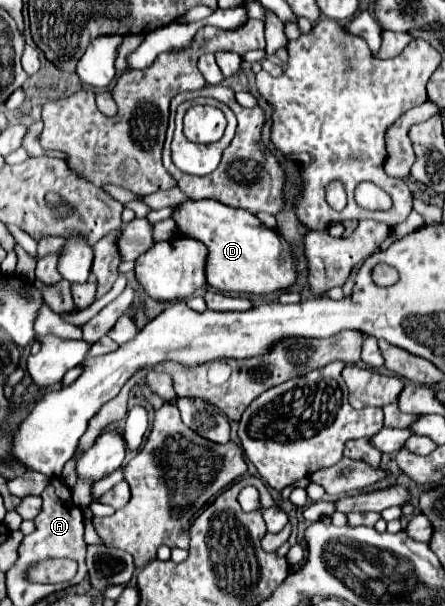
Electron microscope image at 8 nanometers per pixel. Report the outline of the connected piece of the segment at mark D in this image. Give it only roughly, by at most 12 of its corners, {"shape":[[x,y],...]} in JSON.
{"shape":[[187,200],[179,234],[209,248],[207,284],[271,294],[297,284],[283,238],[249,210]]}

